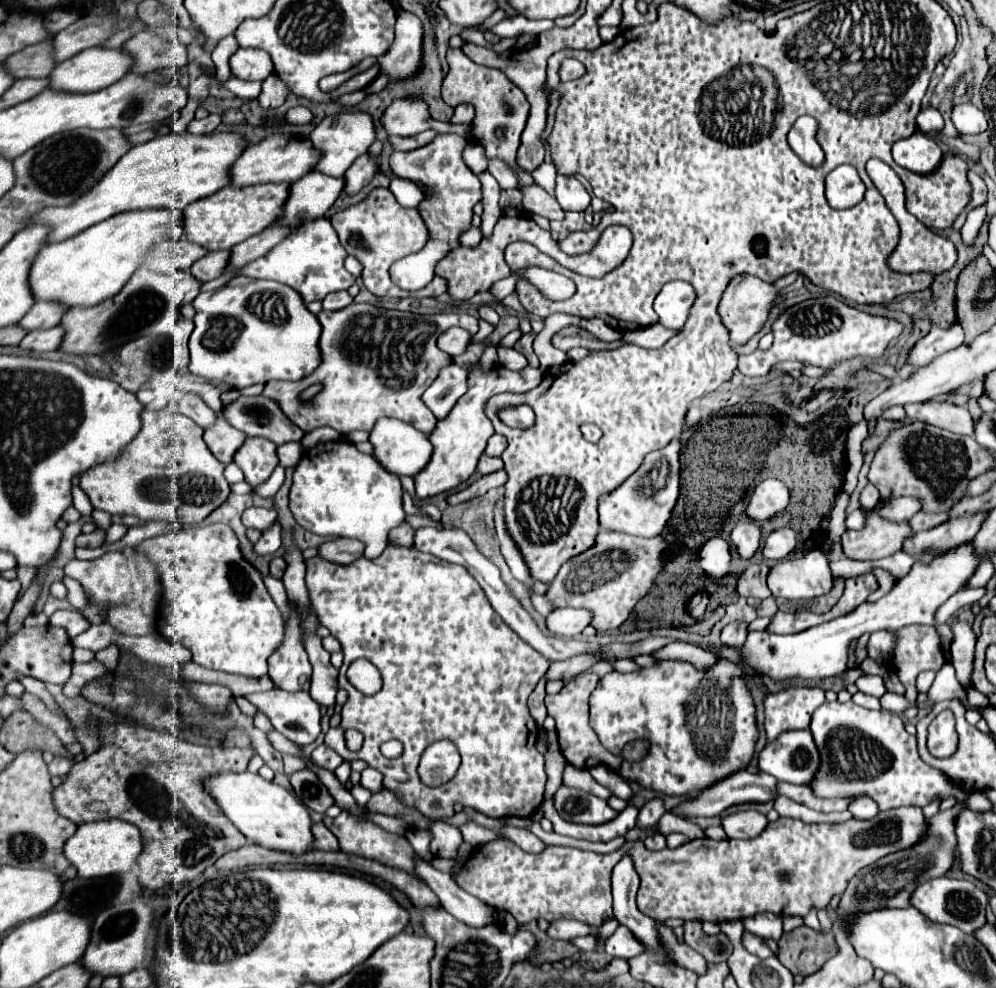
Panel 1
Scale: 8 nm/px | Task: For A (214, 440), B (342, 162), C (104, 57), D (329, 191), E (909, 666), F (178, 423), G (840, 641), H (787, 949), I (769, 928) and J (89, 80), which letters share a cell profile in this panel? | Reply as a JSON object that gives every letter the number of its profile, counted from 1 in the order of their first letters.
{"A":1,"B":2,"C":3,"D":4,"E":5,"F":6,"G":7,"H":8,"I":9,"J":3}

